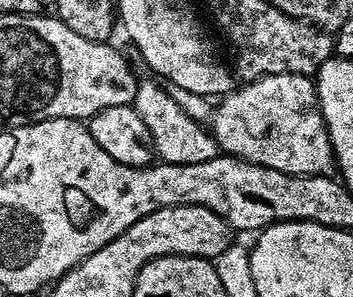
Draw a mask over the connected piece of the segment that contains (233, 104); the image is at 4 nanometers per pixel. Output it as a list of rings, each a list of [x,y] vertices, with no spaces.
[[[277,73],[263,75],[259,79],[244,82],[243,87],[228,90],[215,107],[215,116],[209,124],[220,152],[244,159],[247,163],[256,163],[277,169],[290,175],[329,175],[334,176],[337,168],[335,154],[329,141],[327,126],[323,120],[323,109],[319,106],[319,95],[315,84],[308,76],[297,73]]]

